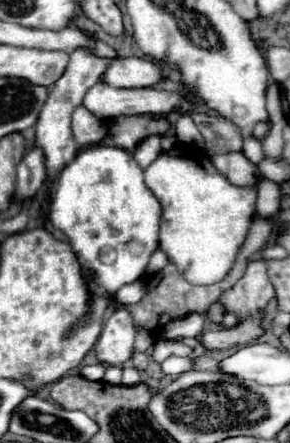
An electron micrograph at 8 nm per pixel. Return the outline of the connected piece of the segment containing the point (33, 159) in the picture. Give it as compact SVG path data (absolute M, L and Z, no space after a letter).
M32 147L18 165L18 177L16 177L18 201L34 197L38 189L44 185L46 177L48 175L46 175L46 165L44 165L44 151L40 147Z

